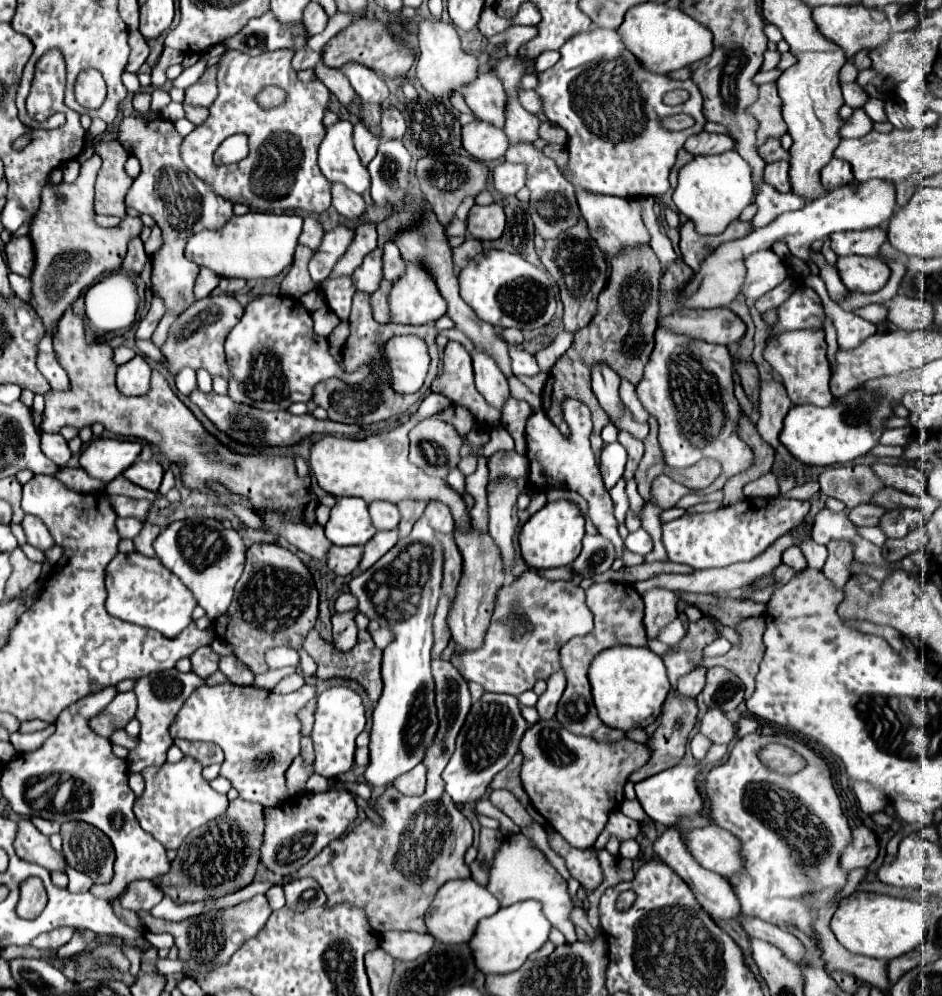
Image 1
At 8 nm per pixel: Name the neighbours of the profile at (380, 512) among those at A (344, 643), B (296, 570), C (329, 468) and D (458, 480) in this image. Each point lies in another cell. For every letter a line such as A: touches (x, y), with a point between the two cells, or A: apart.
A: apart
B: apart
C: touches (383, 500)
D: apart

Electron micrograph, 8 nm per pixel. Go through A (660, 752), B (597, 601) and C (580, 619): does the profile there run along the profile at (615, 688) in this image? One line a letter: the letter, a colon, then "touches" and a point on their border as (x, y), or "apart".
A: touches (664, 703)
B: touches (590, 683)
C: apart

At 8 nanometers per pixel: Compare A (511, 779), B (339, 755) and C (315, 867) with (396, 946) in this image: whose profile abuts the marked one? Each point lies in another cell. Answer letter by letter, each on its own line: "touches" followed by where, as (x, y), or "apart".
A: apart
B: apart
C: touches (404, 930)

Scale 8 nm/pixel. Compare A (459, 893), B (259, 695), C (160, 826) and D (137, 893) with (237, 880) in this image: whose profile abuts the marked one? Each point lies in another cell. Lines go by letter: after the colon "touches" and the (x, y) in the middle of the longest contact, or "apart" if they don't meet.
A: apart
B: touches (252, 801)
C: touches (203, 825)
D: touches (161, 886)

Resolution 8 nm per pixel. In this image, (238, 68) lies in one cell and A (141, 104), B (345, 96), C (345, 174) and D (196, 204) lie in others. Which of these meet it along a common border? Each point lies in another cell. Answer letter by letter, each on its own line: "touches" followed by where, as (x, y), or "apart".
A: apart
B: touches (325, 85)
C: touches (317, 162)
D: touches (199, 177)

